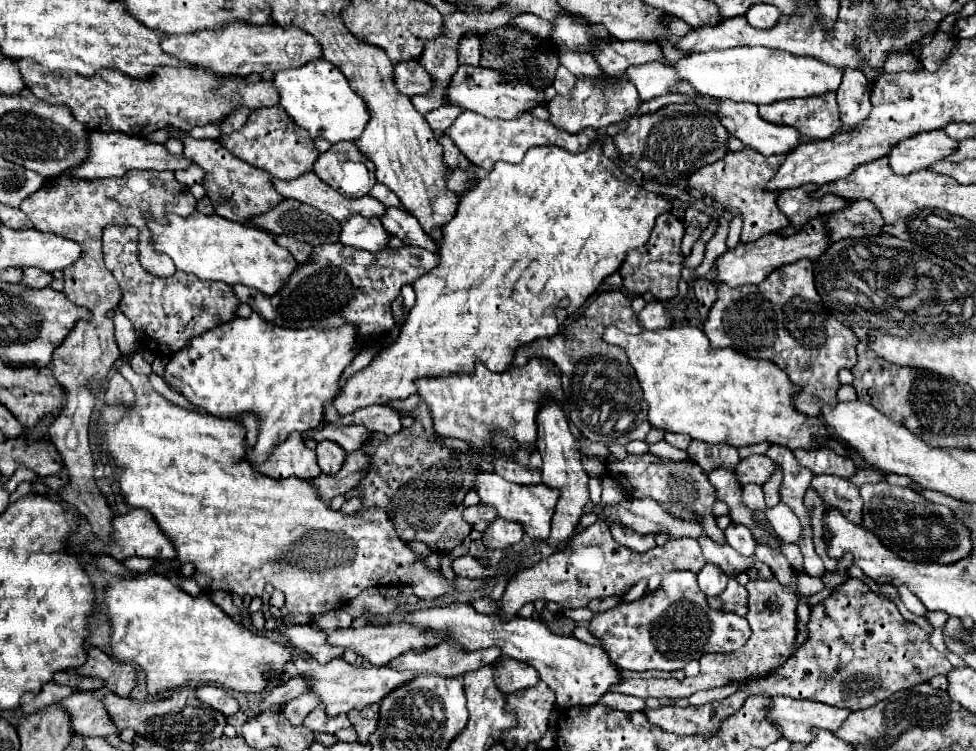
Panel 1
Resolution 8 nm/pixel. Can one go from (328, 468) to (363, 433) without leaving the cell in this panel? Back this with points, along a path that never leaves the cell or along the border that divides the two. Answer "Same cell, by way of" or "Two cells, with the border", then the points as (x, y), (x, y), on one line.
Two cells, with the border (318, 443), (322, 442), (323, 440), (330, 440), (331, 442), (336, 442), (337, 444), (339, 444), (339, 446), (343, 448), (345, 452), (348, 453)

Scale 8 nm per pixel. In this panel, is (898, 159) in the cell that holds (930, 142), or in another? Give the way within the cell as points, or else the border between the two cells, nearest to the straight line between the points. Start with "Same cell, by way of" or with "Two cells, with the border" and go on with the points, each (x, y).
Same cell, by way of (904, 160)

